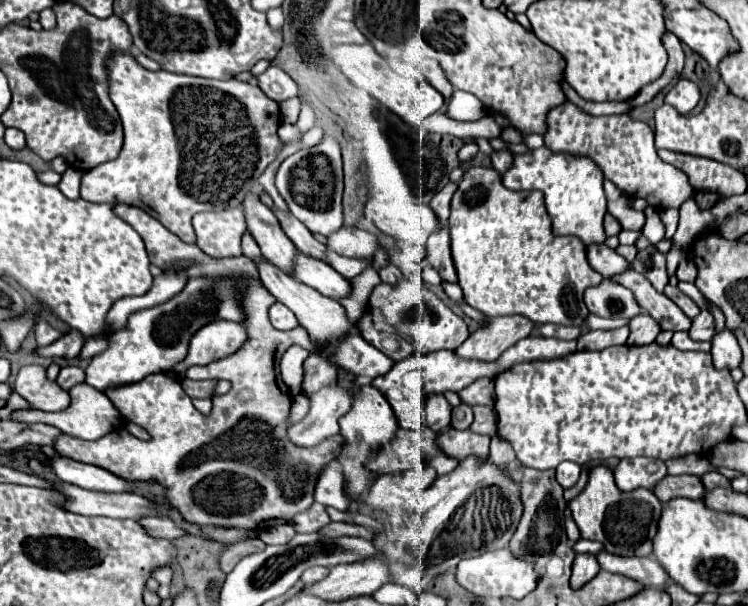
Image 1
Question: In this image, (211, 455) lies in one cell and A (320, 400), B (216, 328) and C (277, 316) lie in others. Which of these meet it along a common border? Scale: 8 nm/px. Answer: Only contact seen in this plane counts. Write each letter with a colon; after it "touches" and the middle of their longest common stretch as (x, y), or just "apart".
A: touches (307, 446)
B: touches (222, 358)
C: touches (273, 325)

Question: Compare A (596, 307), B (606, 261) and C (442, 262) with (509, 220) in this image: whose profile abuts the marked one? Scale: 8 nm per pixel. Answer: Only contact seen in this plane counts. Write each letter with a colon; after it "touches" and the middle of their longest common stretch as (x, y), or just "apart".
A: touches (585, 291)
B: touches (591, 265)
C: touches (451, 253)

